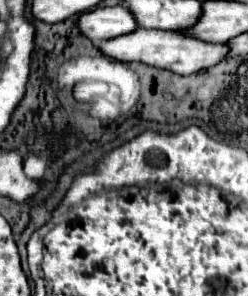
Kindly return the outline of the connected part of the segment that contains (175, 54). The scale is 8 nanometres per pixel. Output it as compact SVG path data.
M138 28L136 32L128 36L118 36L114 40L106 40L98 44L98 48L120 62L144 62L154 68L162 70L172 70L176 74L194 74L200 70L208 70L216 66L218 62L226 60L230 56L230 46L228 44L210 44L204 40L198 40L190 34L180 34L180 32L168 32L168 30L146 30Z

